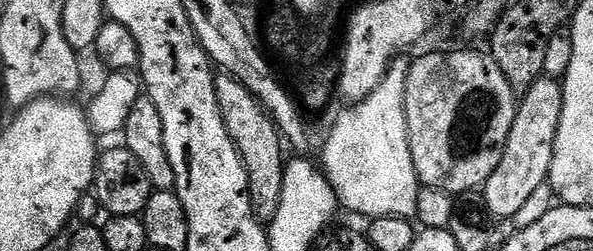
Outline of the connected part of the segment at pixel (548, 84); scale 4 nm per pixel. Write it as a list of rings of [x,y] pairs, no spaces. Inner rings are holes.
[[[539,79],[525,90],[526,98],[521,98],[518,114],[512,123],[512,131],[508,135],[508,143],[504,151],[504,159],[500,159],[500,167],[492,171],[484,186],[486,193],[486,205],[494,217],[506,217],[513,219],[516,211],[528,203],[528,199],[536,192],[536,187],[546,185],[550,179],[550,168],[554,158],[556,147],[556,135],[560,127],[560,115],[562,114],[562,86],[554,79]]]

